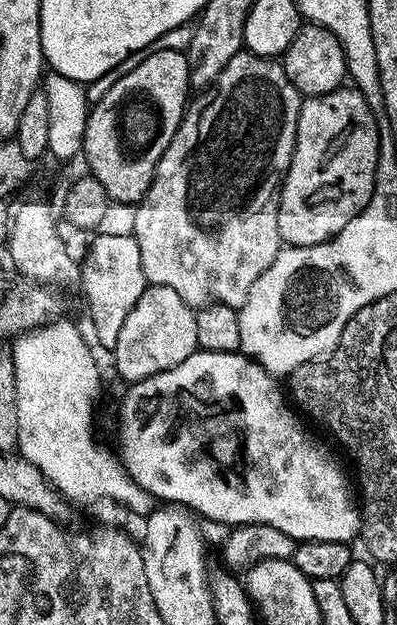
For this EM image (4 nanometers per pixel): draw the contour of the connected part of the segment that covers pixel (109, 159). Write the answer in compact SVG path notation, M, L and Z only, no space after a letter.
M155 50L148 53L140 66L123 74L103 94L99 103L90 107L82 153L87 155L88 168L101 182L112 203L143 201L155 169L188 105L189 64L181 50Z

